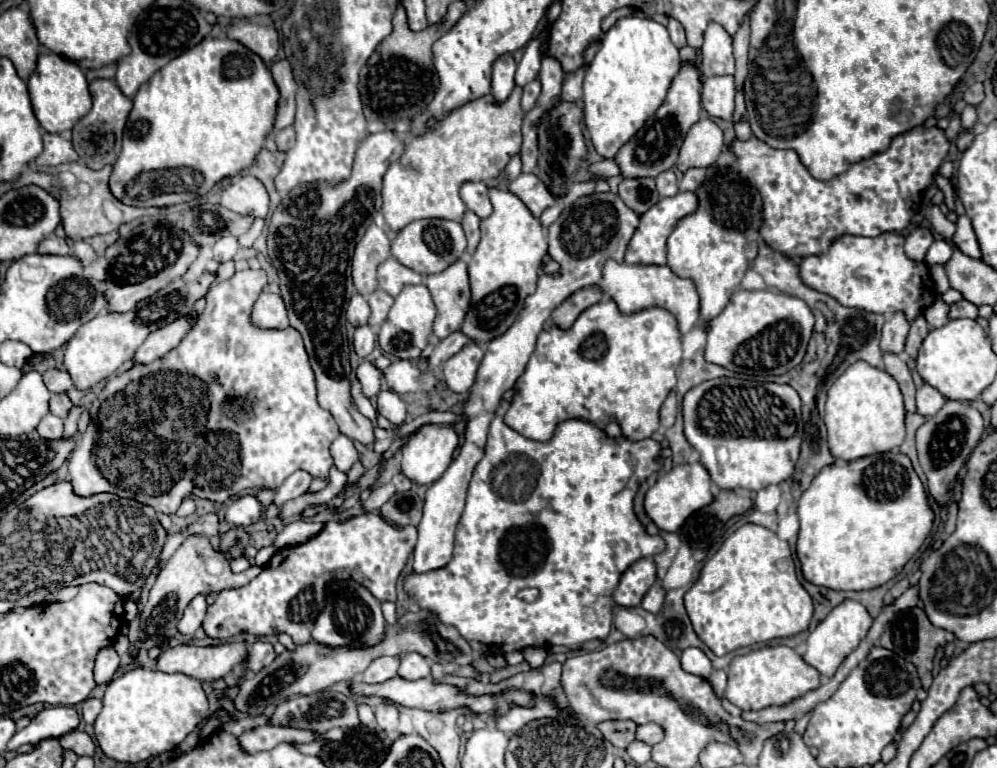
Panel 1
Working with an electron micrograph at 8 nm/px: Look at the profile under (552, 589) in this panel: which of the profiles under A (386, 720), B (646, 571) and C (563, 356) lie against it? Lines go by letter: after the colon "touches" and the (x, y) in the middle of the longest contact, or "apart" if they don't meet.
A: apart
B: touches (621, 576)
C: touches (553, 432)

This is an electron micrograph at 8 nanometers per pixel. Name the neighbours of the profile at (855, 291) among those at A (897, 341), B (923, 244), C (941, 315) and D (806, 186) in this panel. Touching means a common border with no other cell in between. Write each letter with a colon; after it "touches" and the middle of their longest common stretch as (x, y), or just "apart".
A: touches (903, 315)
B: touches (907, 255)
C: touches (930, 305)
D: touches (851, 235)

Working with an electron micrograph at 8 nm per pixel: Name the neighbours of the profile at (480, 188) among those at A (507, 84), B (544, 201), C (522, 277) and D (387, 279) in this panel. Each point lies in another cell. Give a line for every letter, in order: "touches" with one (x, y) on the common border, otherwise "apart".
A: apart
B: apart
C: touches (491, 204)
D: apart

